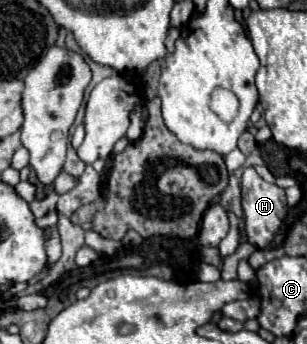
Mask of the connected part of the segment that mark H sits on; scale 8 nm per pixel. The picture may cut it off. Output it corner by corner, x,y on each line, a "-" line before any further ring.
246,168
242,174
242,210
244,210
244,230
246,238
254,248
268,248
276,234
284,228
284,218
288,214
288,204
286,204
286,192
284,188
264,182
254,168

